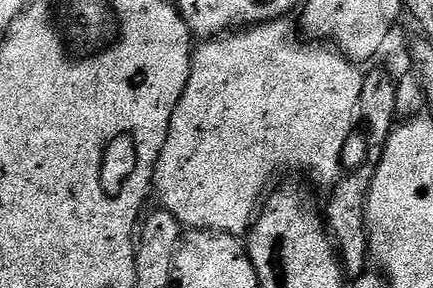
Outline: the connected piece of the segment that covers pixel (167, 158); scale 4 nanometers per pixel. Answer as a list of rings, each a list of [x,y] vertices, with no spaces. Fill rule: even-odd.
[[[290,20],[266,21],[264,25],[252,25],[242,31],[231,31],[226,35],[213,37],[202,42],[203,45],[194,50],[191,63],[189,83],[177,103],[177,111],[173,111],[173,119],[169,123],[169,135],[165,139],[165,147],[159,156],[155,168],[154,192],[159,193],[158,204],[168,209],[176,217],[180,226],[192,229],[213,229],[217,233],[233,233],[243,235],[250,230],[261,205],[261,198],[268,192],[267,184],[278,173],[303,173],[315,184],[332,188],[339,181],[343,169],[341,159],[343,148],[351,135],[354,121],[357,121],[357,110],[361,99],[364,70],[356,62],[344,57],[338,49],[327,43],[312,43],[297,36],[297,29],[290,25]]]

